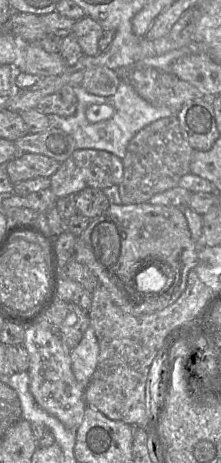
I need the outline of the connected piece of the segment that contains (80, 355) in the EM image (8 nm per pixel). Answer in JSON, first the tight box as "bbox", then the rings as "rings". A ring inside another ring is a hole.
{"bbox":[71,325,100,389],"rings":[[[90,325],[80,343],[71,350],[71,367],[75,379],[85,389],[96,370],[100,353],[99,342],[94,328]]]}

